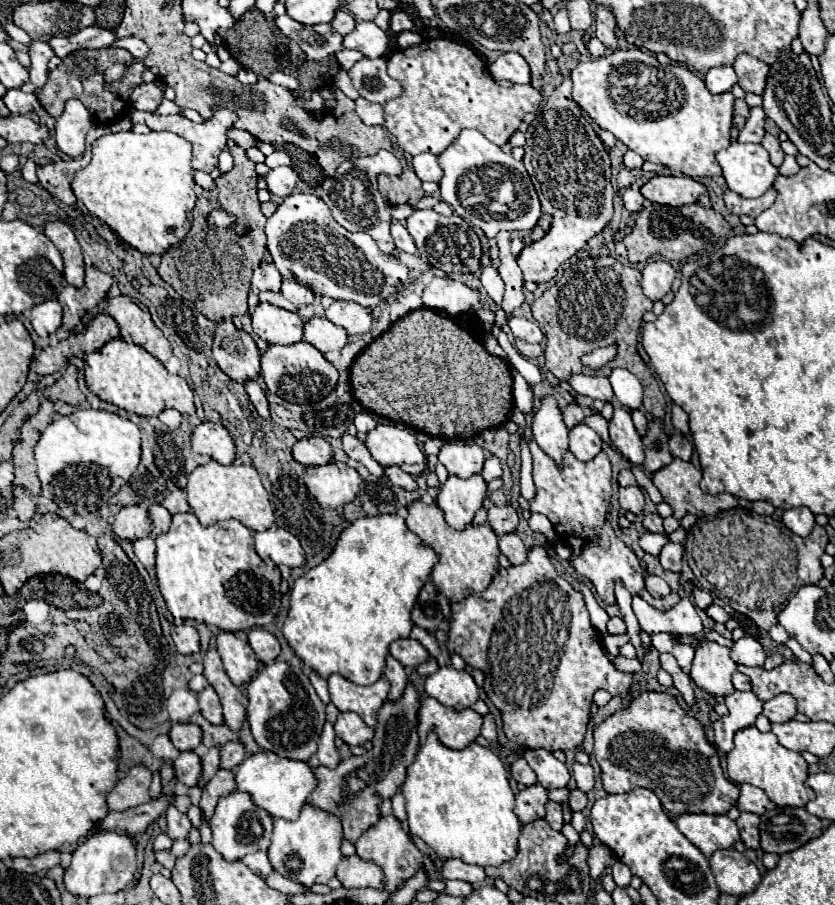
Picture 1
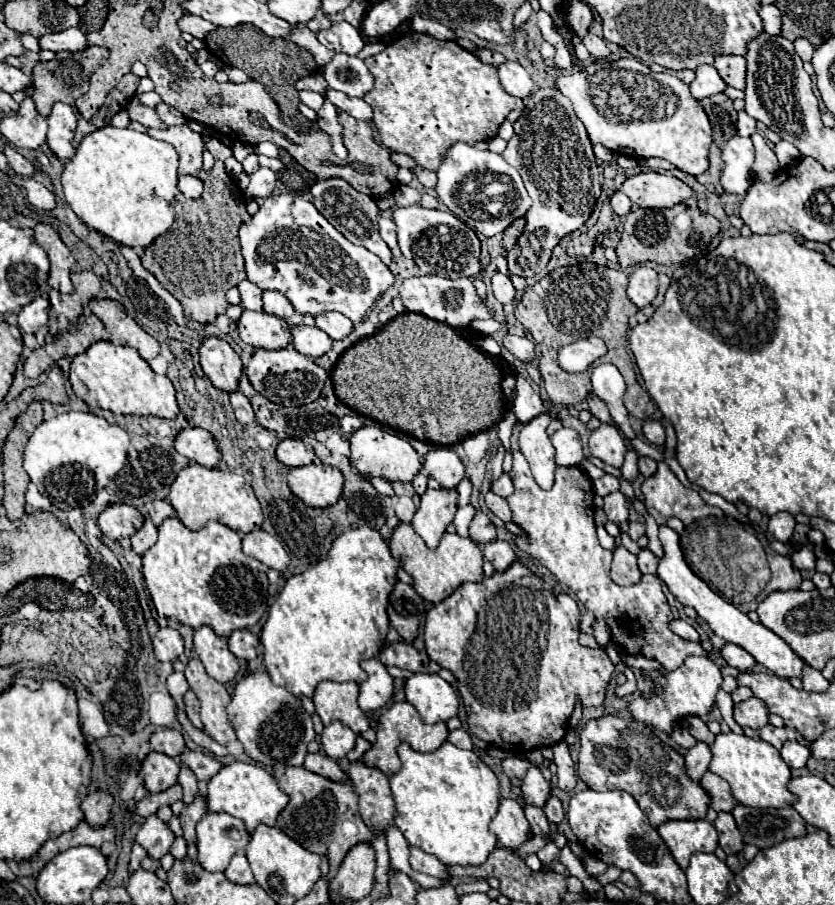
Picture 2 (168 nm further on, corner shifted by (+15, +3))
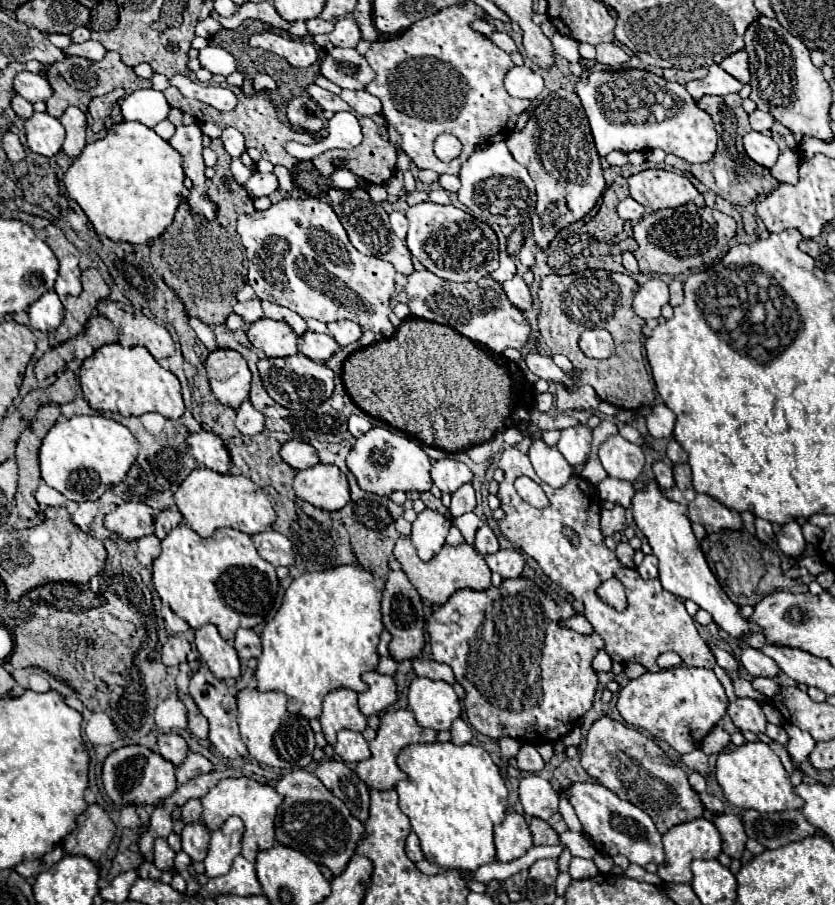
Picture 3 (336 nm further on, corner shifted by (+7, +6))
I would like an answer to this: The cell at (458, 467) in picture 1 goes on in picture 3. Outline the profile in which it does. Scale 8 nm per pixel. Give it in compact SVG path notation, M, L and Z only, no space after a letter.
M443 458L433 462L431 468L431 478L433 484L447 494L453 494L455 490L459 490L463 484L469 484L473 480L471 470L467 468L467 464L451 460L451 458Z

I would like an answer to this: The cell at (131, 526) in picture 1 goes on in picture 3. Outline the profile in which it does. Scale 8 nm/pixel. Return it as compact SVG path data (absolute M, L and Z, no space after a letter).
M125 502L105 516L105 526L125 540L139 540L153 534L153 510L145 502Z

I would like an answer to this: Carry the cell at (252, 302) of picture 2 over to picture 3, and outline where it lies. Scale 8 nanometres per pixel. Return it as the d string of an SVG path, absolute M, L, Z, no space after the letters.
M261 300L237 302L237 306L233 308L233 312L235 312L237 316L241 316L245 324L253 324L253 322L257 322L257 320L263 318L263 312L261 312Z

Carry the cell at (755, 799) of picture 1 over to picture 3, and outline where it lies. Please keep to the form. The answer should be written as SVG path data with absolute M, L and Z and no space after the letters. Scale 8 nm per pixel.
M693 750L693 752L689 752L689 754L683 754L683 756L681 756L681 762L683 762L685 766L689 766L691 770L699 772L701 776L707 776L707 756L705 756L705 752Z

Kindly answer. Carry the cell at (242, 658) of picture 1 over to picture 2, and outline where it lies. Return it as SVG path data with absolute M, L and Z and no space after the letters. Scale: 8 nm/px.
M211 627L195 631L195 651L205 665L205 671L219 683L229 683L239 673L239 663L227 647L227 639L215 635Z

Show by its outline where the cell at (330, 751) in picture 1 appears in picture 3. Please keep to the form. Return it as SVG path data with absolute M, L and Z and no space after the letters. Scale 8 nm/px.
M323 760L317 764L315 776L329 792L345 802L357 820L365 822L369 818L369 788L361 784L359 776L351 768L347 768L343 762Z

